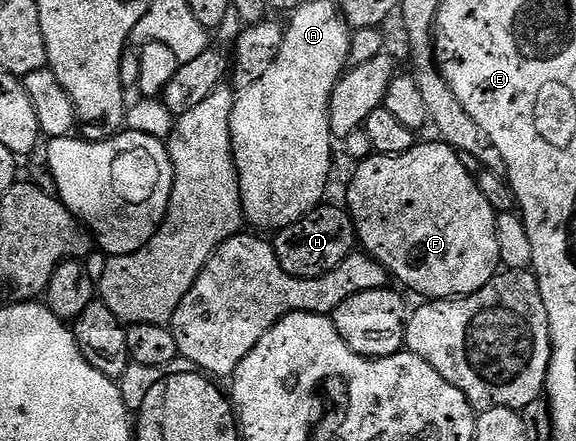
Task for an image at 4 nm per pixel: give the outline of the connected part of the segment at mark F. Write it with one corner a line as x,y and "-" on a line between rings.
432,140
422,144
414,144
410,150
403,152
399,156
387,156
386,154
374,154
371,158
365,158
363,161
356,163
357,171
353,174
353,179
349,182
349,191
346,192
345,198
349,217
353,219
357,229
358,243
363,247
364,253
369,257
381,263
386,271
394,279
397,278
405,286
410,286
417,294
425,294
426,299
440,300
442,298
460,298
466,294
473,294
476,290
481,290
493,279
494,274
498,273
501,266
501,257
499,256
499,240
497,239
497,216
496,210
487,204
483,192
479,192
476,177
464,166
462,155
458,154
451,146
446,146
440,140

